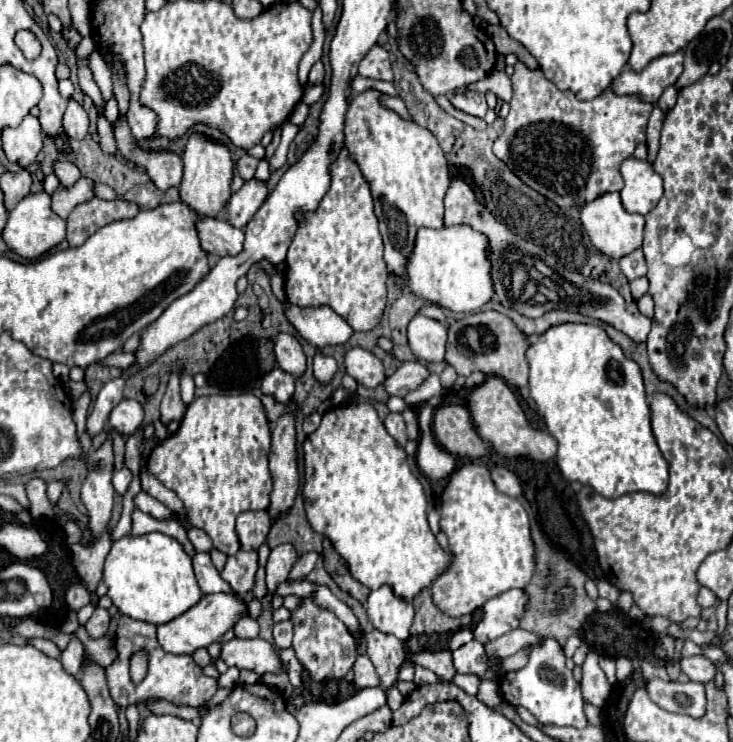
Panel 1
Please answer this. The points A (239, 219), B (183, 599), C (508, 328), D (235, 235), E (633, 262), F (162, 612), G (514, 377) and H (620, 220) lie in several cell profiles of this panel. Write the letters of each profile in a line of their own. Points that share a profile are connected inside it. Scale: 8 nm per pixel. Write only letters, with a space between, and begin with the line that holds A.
A
B F
C G
D
E
H

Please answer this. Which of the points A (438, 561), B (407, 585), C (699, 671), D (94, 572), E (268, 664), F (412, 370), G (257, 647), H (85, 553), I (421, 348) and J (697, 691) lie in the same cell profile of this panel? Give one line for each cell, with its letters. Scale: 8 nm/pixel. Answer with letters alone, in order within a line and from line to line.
A B
C
D H
E G
F
I
J

